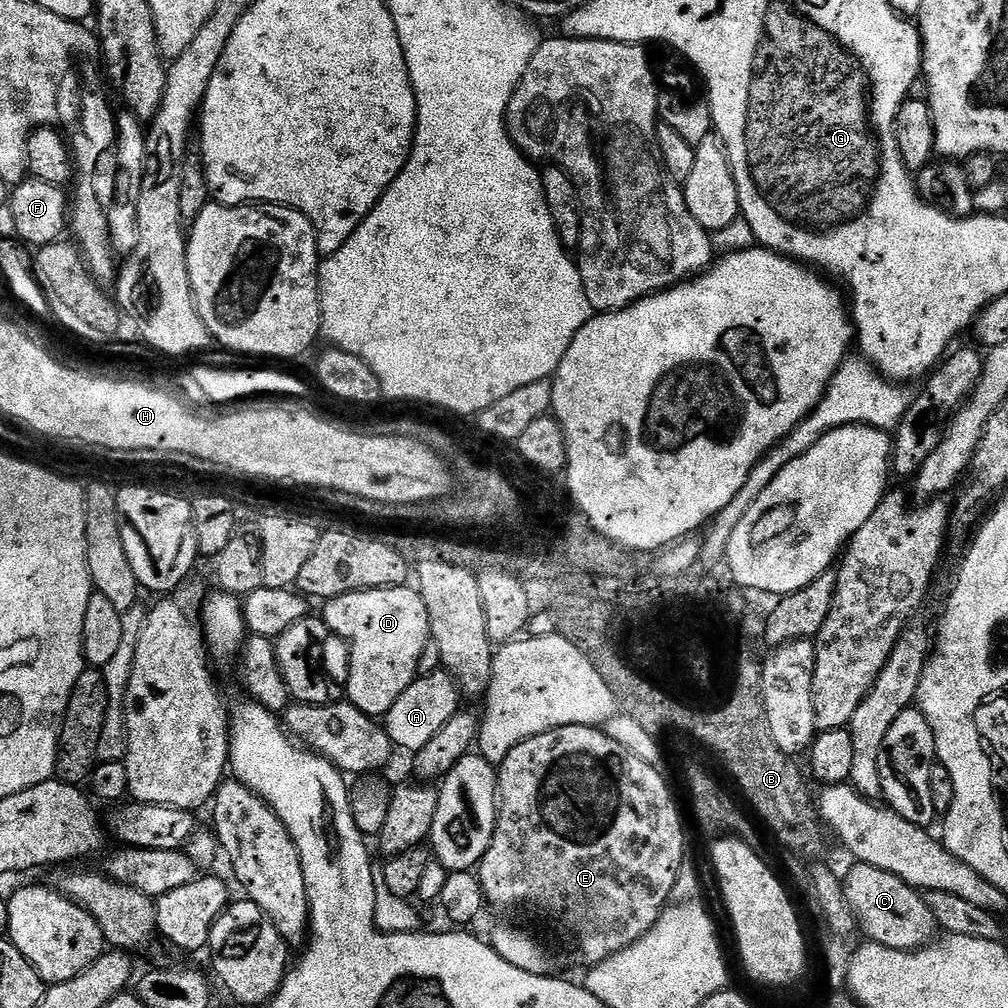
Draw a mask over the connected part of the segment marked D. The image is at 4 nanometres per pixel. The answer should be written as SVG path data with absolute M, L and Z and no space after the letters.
M401 586L399 588L371 588L365 592L351 592L350 594L342 594L335 596L334 599L327 601L323 605L322 619L328 627L329 633L333 637L341 636L348 643L348 696L347 703L353 704L358 710L362 710L366 715L373 718L382 718L390 710L390 706L394 706L394 702L398 702L398 698L404 693L413 680L417 677L419 659L422 658L423 651L426 650L430 641L432 631L430 630L430 622L426 614L426 602L422 602L419 591L412 586Z

